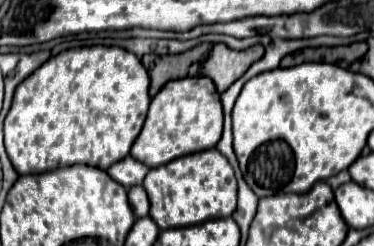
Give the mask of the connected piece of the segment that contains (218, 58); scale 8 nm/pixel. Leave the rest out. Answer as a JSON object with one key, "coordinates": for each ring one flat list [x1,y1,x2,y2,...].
{"coordinates":[[220,43,220,45,214,45,210,57,204,61,202,75,214,81,218,93,224,93,262,55,264,55,262,45,254,45,244,51,234,51]]}

